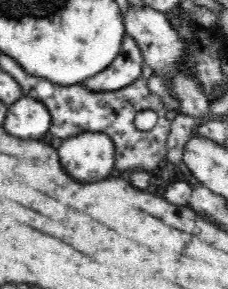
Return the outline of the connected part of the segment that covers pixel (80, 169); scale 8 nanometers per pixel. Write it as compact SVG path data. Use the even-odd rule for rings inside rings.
M106 132L79 133L62 140L58 149L64 167L80 181L104 179L115 173L116 143Z

